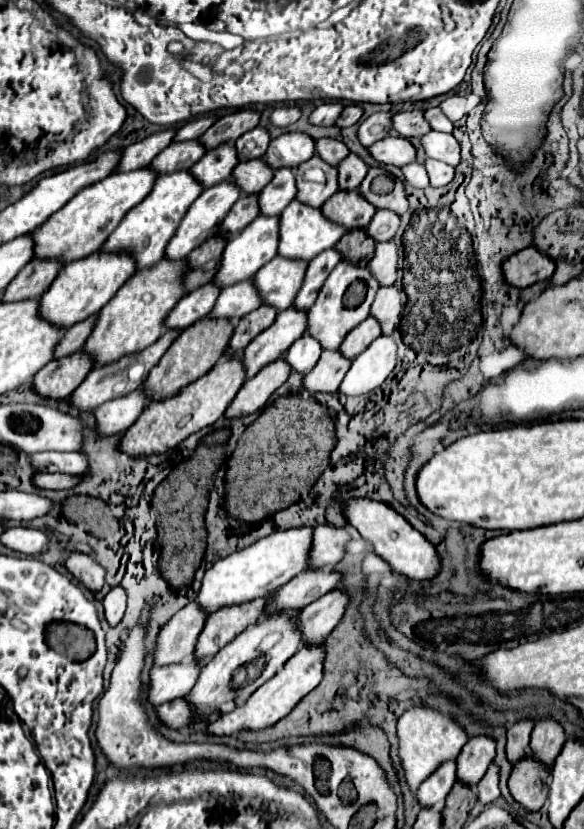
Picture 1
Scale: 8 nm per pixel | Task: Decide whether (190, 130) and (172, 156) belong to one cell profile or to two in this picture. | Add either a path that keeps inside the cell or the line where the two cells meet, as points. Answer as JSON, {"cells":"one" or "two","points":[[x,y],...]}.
{"cells":"two","points":[[172,143],[199,139]]}

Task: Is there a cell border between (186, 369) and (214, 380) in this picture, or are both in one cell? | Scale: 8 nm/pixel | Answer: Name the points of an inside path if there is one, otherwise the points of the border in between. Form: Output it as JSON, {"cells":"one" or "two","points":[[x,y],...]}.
{"cells":"two","points":[[149,401],[160,401],[177,396],[182,391],[182,388],[205,376],[214,367],[214,364],[224,357]]}

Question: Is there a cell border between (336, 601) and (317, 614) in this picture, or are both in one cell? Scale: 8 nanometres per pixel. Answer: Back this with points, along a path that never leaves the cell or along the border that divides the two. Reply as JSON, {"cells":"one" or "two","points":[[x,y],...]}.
{"cells":"one","points":[[329,612]]}

